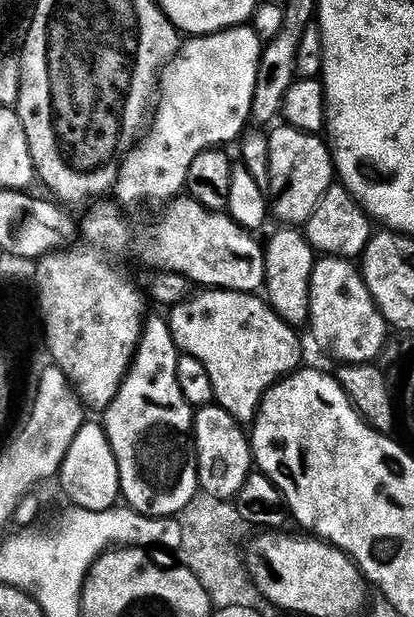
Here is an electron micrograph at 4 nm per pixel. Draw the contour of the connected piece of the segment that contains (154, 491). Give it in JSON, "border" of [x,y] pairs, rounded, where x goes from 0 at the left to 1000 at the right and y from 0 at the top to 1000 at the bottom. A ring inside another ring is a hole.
{"border":[[[367,514],[350,522],[333,571],[285,639],[251,665],[251,694],[280,737],[302,817],[350,838],[420,841],[483,794],[464,713],[471,665],[459,663],[430,621],[435,567],[420,558],[403,515]]]}

